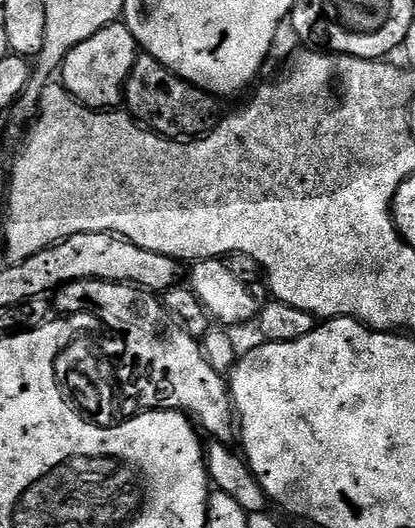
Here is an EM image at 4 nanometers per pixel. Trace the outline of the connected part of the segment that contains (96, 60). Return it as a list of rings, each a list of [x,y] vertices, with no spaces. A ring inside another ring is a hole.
[[[116,22],[101,29],[93,38],[85,38],[63,60],[61,83],[78,104],[96,110],[115,110],[124,103],[127,80],[131,77],[133,66],[139,60],[139,43],[126,24]]]

